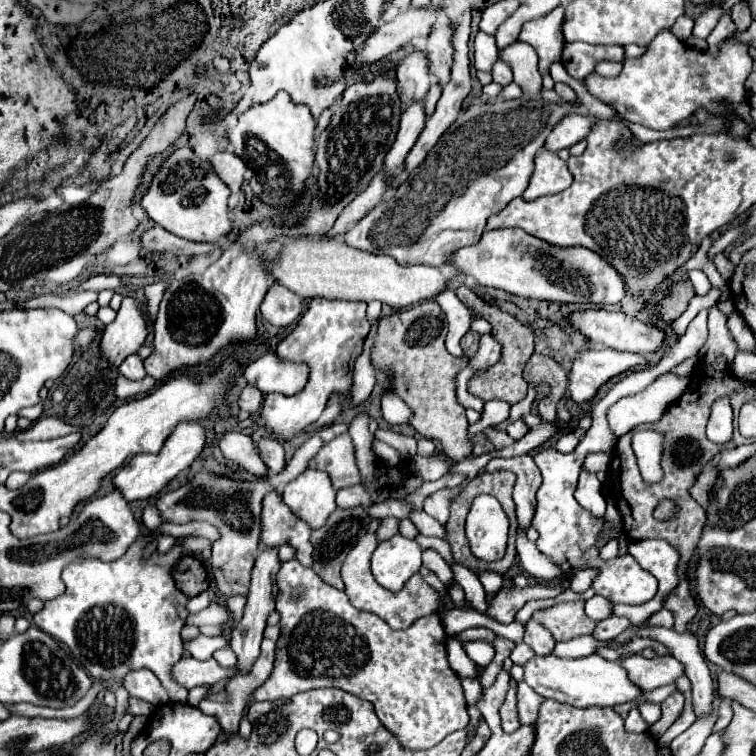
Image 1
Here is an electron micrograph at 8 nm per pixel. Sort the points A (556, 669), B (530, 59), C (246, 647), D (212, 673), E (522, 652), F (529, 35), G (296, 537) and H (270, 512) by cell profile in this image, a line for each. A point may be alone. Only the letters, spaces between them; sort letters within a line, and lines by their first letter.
A
B
C
D
E
F
G H

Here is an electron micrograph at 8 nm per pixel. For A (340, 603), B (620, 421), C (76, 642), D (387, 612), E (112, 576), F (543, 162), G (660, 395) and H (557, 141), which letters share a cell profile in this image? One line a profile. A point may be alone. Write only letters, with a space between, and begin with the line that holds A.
A
B G
C E
D
F
H

